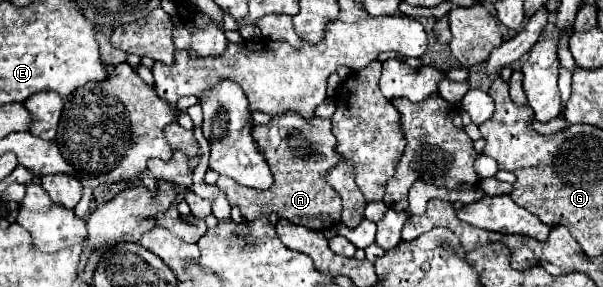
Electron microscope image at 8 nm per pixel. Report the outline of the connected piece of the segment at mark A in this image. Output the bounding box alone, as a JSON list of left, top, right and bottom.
[216,112,342,230]

